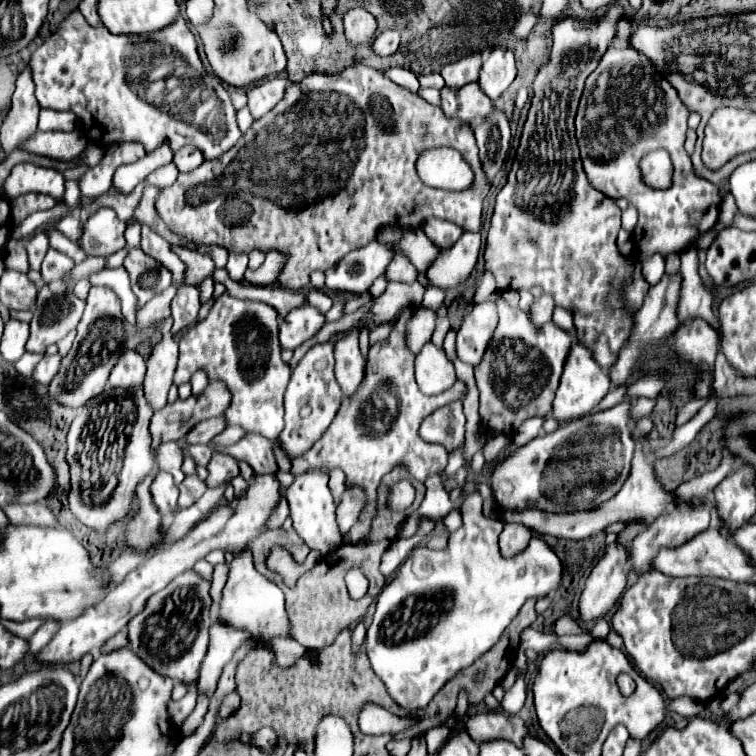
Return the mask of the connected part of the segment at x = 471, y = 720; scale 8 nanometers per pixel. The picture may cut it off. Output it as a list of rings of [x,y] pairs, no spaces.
[[[501,708],[495,712],[477,712],[465,718],[465,728],[473,740],[483,744],[485,740],[509,740],[523,748],[523,740],[527,736],[527,726],[519,716],[507,716]]]

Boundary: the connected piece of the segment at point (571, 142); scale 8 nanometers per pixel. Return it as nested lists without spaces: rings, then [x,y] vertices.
[[[615,4],[597,22],[583,24],[577,18],[565,16],[553,26],[551,62],[539,70],[533,82],[531,110],[523,126],[521,146],[517,150],[513,170],[509,172],[509,180],[497,196],[483,252],[485,268],[495,276],[497,290],[531,290],[531,286],[541,286],[549,296],[553,296],[555,306],[571,310],[579,342],[591,348],[593,358],[605,370],[609,370],[609,366],[617,360],[619,348],[633,328],[633,316],[621,308],[617,296],[619,280],[631,272],[631,260],[623,258],[615,244],[621,226],[621,208],[609,196],[595,190],[585,176],[575,138],[575,114],[585,78],[597,68],[601,56],[613,44],[621,14],[623,8]]]

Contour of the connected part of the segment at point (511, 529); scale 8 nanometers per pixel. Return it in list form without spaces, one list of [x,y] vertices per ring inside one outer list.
[[[507,524],[505,530],[499,536],[499,546],[501,546],[501,554],[505,558],[509,556],[517,556],[517,552],[525,550],[529,540],[533,538],[533,530],[523,526],[523,524]]]

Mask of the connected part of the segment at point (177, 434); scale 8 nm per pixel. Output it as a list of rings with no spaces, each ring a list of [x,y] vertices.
[[[211,382],[199,398],[191,396],[187,400],[175,400],[173,404],[167,404],[163,410],[155,412],[149,424],[153,456],[157,454],[161,442],[183,438],[189,428],[193,428],[193,424],[199,424],[201,420],[209,420],[213,416],[221,416],[221,412],[227,410],[229,402],[229,390],[221,382]]]

